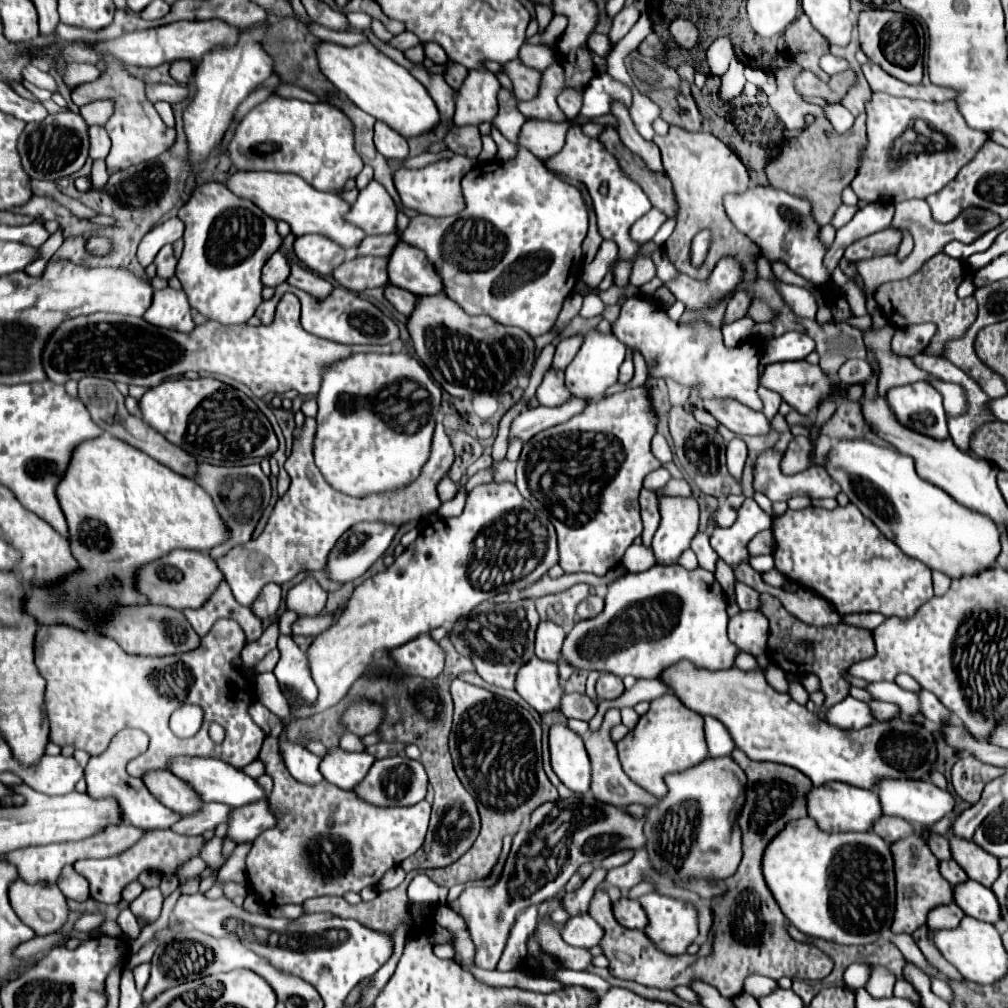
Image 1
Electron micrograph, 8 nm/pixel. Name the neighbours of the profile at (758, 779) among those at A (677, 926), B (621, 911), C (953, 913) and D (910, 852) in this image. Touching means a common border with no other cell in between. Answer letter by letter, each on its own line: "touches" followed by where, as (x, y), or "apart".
A: touches (661, 949)
B: touches (620, 924)
C: apart
D: apart

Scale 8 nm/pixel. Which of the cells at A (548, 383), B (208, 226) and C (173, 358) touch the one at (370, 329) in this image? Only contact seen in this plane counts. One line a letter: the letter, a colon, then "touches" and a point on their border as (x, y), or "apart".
A: apart
B: touches (258, 306)
C: touches (314, 334)

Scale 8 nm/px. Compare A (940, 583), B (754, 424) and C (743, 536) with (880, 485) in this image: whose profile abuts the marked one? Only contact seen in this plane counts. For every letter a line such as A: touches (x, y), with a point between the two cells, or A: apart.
A: touches (943, 573)
B: apart
C: apart

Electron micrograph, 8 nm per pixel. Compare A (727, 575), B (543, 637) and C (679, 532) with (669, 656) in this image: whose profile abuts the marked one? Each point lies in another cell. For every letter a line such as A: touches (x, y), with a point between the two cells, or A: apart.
A: touches (720, 586)
B: touches (561, 646)
C: touches (666, 564)

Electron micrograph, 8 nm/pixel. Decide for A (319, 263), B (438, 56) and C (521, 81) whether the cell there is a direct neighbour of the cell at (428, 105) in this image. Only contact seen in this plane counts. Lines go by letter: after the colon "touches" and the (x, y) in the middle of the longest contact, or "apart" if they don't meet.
A: apart
B: apart
C: apart

